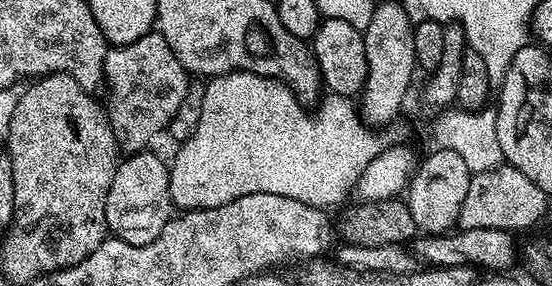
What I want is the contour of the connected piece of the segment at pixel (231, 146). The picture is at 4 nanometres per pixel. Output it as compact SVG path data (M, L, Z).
M229 71L226 75L213 76L212 85L203 93L203 109L200 112L200 123L196 131L183 142L178 152L174 155L173 161L169 164L171 201L175 208L182 211L196 211L200 207L219 207L228 201L236 201L248 193L280 193L280 197L292 197L296 201L304 201L304 205L312 205L323 209L331 209L346 194L353 192L358 185L358 178L368 169L368 165L384 150L384 142L377 130L366 126L362 121L359 108L353 98L346 98L342 95L327 94L317 104L316 109L309 115L307 108L299 103L294 92L285 83L276 79L265 79L262 75L253 75L250 71Z

